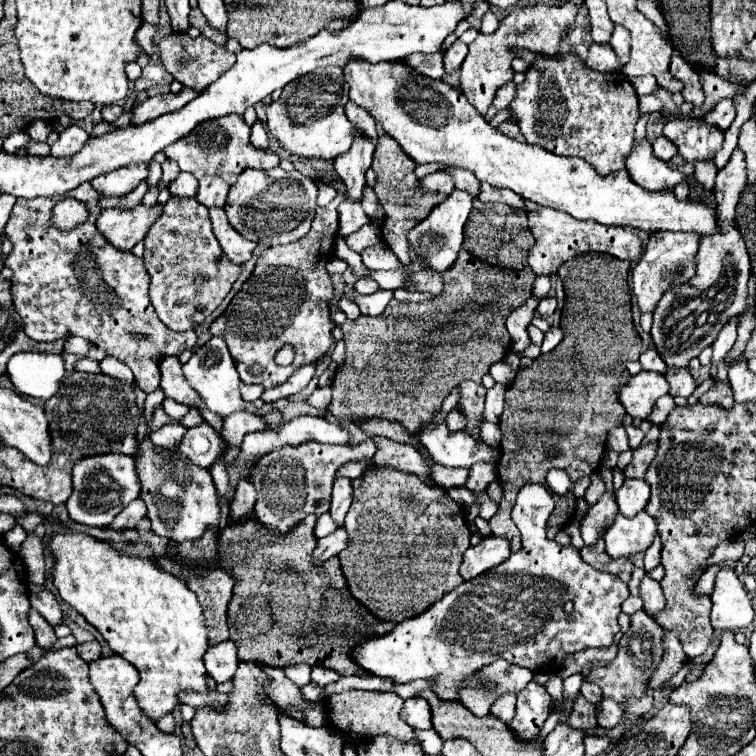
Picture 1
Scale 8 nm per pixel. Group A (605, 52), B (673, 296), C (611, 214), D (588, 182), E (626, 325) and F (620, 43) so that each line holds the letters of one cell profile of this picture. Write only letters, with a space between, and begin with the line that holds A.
A
B
C D
E
F

